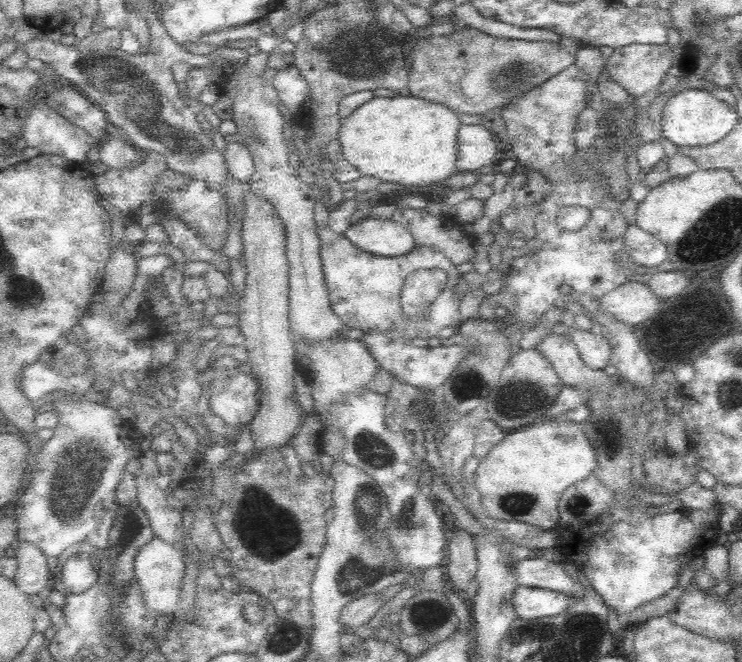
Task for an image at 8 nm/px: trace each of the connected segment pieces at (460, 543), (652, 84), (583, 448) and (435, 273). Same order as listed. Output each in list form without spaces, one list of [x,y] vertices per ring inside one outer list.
[[[454,524],[450,539],[448,564],[444,567],[446,579],[451,591],[466,590],[468,584],[475,580],[477,571],[475,538]]]
[[[667,43],[664,45],[637,44],[615,49],[614,53],[606,58],[604,73],[607,78],[615,80],[631,96],[640,97],[648,90],[656,90],[673,64],[674,52]]]
[[[554,418],[518,428],[518,432],[494,446],[474,472],[473,486],[478,501],[491,518],[528,522],[548,531],[558,524],[556,510],[562,492],[574,482],[584,480],[597,467],[594,448],[582,424]]]
[[[439,268],[418,269],[408,274],[401,288],[401,307],[407,318],[424,316],[446,282],[447,274]]]

